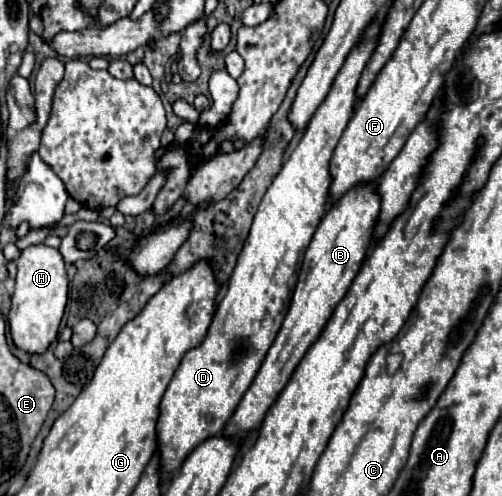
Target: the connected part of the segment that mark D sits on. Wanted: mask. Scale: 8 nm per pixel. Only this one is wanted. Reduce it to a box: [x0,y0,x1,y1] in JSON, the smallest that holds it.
[157,16,381,480]

